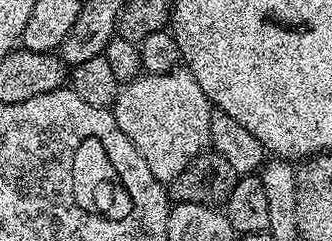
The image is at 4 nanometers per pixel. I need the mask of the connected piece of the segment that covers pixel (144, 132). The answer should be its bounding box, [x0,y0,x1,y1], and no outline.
[110,69,212,185]

